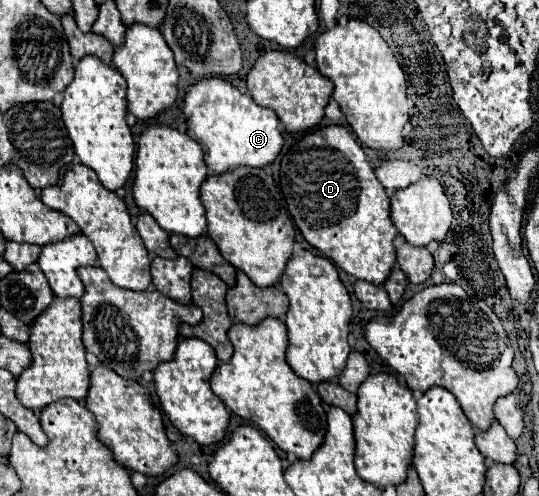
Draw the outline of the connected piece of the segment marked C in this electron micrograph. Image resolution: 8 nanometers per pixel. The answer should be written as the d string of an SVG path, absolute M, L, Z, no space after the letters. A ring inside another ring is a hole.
M209 78L189 86L183 114L189 136L201 144L205 152L205 164L213 174L225 174L239 166L265 168L279 156L283 148L277 114L271 108L257 106L227 80Z

